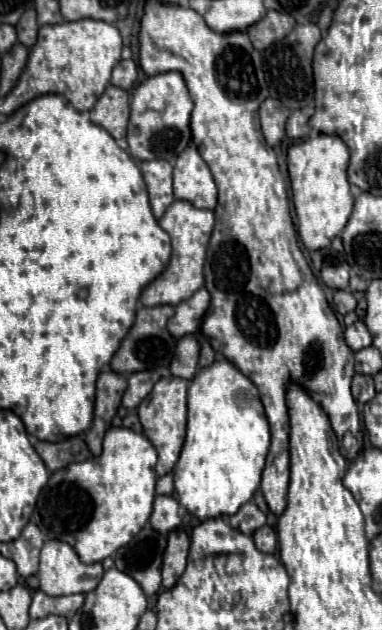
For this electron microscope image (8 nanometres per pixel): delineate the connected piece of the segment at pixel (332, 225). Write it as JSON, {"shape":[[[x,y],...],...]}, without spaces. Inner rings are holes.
{"shape":[[[336,135],[308,137],[288,149],[288,173],[292,185],[292,201],[298,217],[298,233],[308,251],[324,249],[342,233],[352,213],[354,197],[346,177],[348,147]]]}

